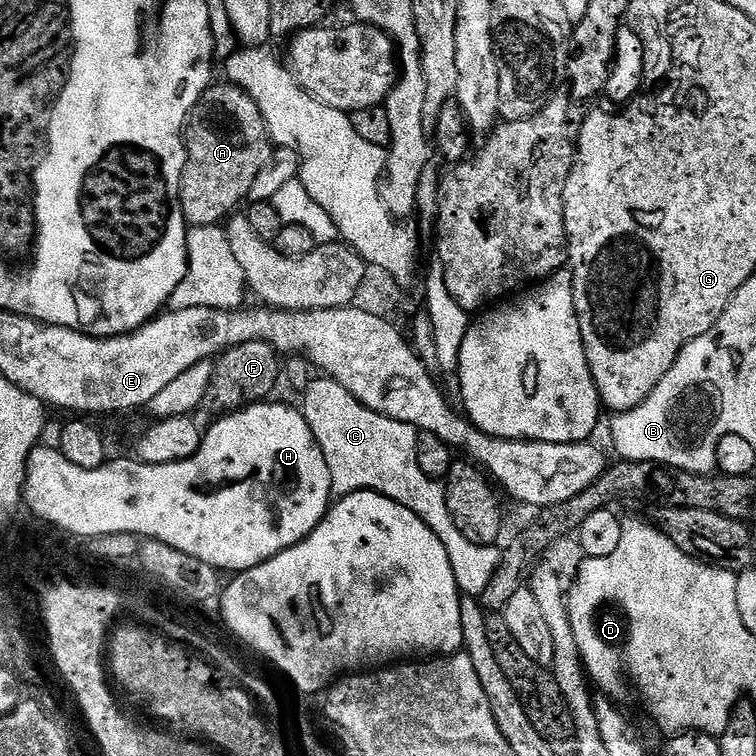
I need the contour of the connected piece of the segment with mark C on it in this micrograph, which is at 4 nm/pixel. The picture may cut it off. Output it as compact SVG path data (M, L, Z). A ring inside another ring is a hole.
M309 379L302 393L302 411L326 458L326 466L330 466L333 497L349 496L355 492L377 492L398 502L405 512L438 534L442 546L446 546L450 554L461 593L479 598L498 566L501 549L470 542L462 530L454 526L454 518L450 518L450 510L446 506L444 484L422 474L418 466L416 428L370 410L337 380L319 379Z

